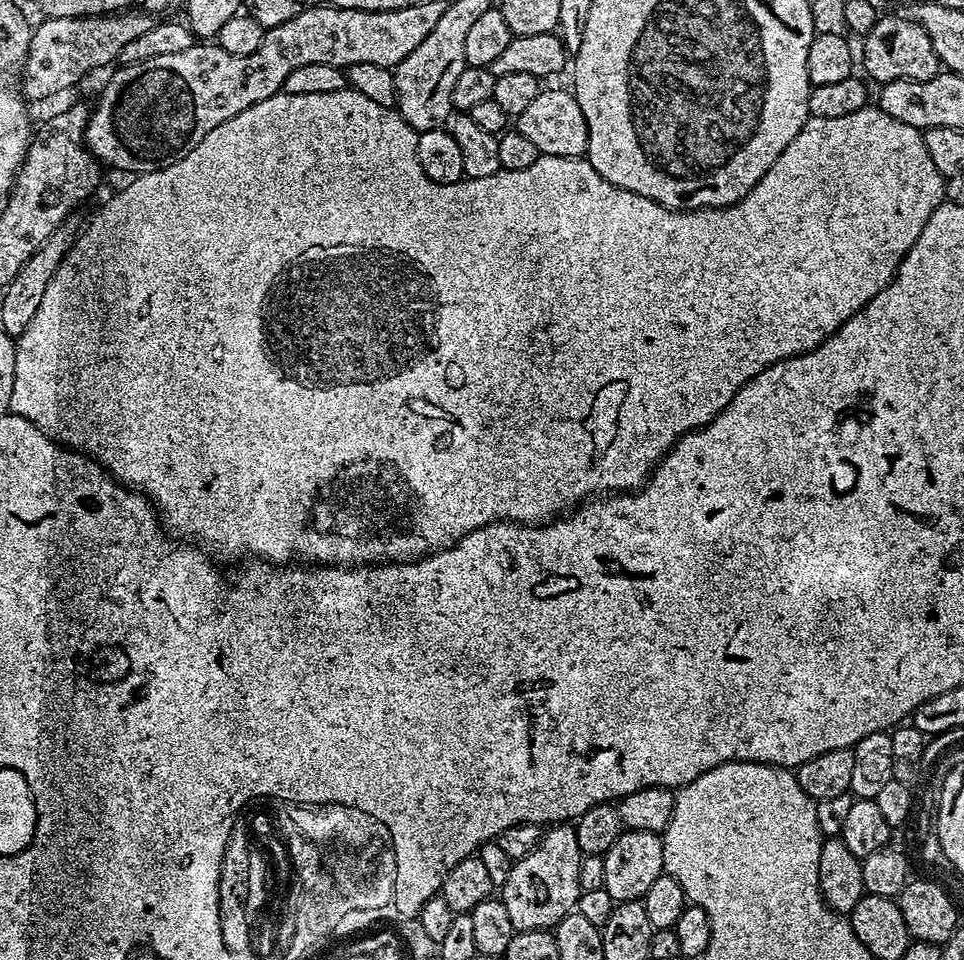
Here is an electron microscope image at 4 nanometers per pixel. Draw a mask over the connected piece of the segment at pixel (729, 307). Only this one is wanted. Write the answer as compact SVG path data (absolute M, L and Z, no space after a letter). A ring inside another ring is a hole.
M349 86L349 87L347 87L347 88L343 88L343 89L342 89L342 90L334 90L334 94L290 94L290 93L289 93L289 92L285 92L285 91L283 91L283 90L281 90L281 91L279 91L279 92L276 92L276 93L274 93L274 95L273 95L273 96L271 96L271 97L270 97L270 98L266 98L266 99L265 99L265 100L263 100L263 101L262 101L262 102L258 102L258 103L257 103L257 104L255 104L255 105L254 105L254 106L250 106L250 107L249 107L249 108L247 108L247 109L246 109L246 110L242 110L242 114L234 114L234 118L230 118L230 119L229 119L229 120L227 120L227 121L226 121L226 122L222 122L222 123L221 123L221 124L219 124L219 125L218 125L218 126L214 126L214 130L210 130L210 134L206 134L206 138L202 138L202 142L198 142L198 146L194 146L194 150L190 150L190 154L186 154L186 155L185 155L185 156L182 156L182 157L181 157L181 158L180 158L180 160L179 160L179 161L178 161L178 162L174 162L174 163L173 163L173 164L171 164L171 165L170 165L170 166L166 166L166 167L165 167L165 168L159 168L159 169L158 169L158 170L154 170L154 171L153 171L153 172L142 172L142 173L139 173L139 174L136 174L136 175L133 175L133 176L132 176L132 177L131 177L131 179L129 179L129 180L132 180L132 181L130 181L130 182L129 182L129 184L128 184L128 185L126 185L126 186L125 186L125 188L124 188L124 189L122 189L122 190L121 190L121 192L120 192L120 193L118 193L118 194L117 194L117 196L112 196L112 197L110 197L110 198L109 198L109 200L108 200L108 201L106 201L106 202L105 202L105 204L104 204L104 205L102 205L102 206L101 206L101 208L100 208L100 213L98 213L98 214L97 214L97 216L96 216L96 217L94 217L94 218L93 218L93 220L92 220L92 221L90 221L90 222L89 222L89 224L88 224L88 225L86 225L86 226L85 226L85 228L84 228L84 225L83 225L83 228L82 228L82 231L81 231L81 232L80 232L80 233L79 233L79 235L77 235L77 237L76 237L76 239L75 239L75 241L74 241L74 243L73 243L73 245L72 245L72 247L71 247L71 248L70 248L70 249L68 249L68 252L67 252L67 253L66 253L66 254L65 254L65 258L64 258L64 261L63 261L63 262L61 262L61 266L60 266L60 268L59 268L59 269L58 269L58 270L57 270L57 272L56 272L56 273L55 273L55 274L54 274L54 276L53 276L53 280L52 280L52 281L51 281L51 282L50 282L50 284L49 284L49 286L47 286L47 287L46 287L46 290L45 290L45 293L44 293L44 295L43 295L43 297L42 297L42 304L41 304L41 305L40 305L40 306L39 306L39 308L38 308L38 310L37 310L37 313L36 313L36 314L34 314L34 318L31 318L31 319L30 319L30 324L29 324L29 325L28 325L28 326L26 326L26 328L25 328L25 330L24 330L24 332L23 332L23 333L21 333L21 335L20 335L20 336L19 336L19 337L18 337L18 339L17 339L17 340L16 340L16 361L15 361L15 362L14 362L14 390L13 390L13 391L12 391L12 407L11 407L11 411L12 411L12 412L13 412L13 413L15 413L15 415L17 415L17 416L25 416L25 417L26 417L26 418L27 418L27 420L30 420L30 421L32 421L32 422L34 422L34 423L35 423L35 424L36 424L36 425L37 425L37 426L38 426L38 427L40 427L40 428L41 428L41 430L43 430L43 431L44 431L44 432L46 432L46 433L48 433L48 435L49 435L49 436L51 436L51 437L52 437L52 439L53 439L53 440L55 440L55 441L57 441L57 442L59 442L59 443L61 443L61 444L63 444L63 445L65 445L65 446L68 446L68 445L71 445L71 447L72 447L72 448L73 448L73 449L76 449L76 450L79 450L79 451L81 451L81 452L83 452L83 453L85 453L85 454L87 454L87 455L89 455L89 456L91 456L91 457L92 457L92 459L94 459L94 460L96 460L96 461L98 461L98 463L100 463L100 464L103 464L103 465L104 465L104 468L105 468L105 469L106 469L106 471L108 471L108 473L110 473L110 474L111 474L111 476L114 476L114 477L116 477L116 479L117 479L117 480L119 480L119 481L120 481L120 483L121 483L121 484L123 484L123 485L125 485L125 486L127 486L127 487L129 487L129 488L131 488L131 489L133 489L133 490L135 490L135 491L137 491L137 492L142 492L142 493L144 493L144 495L145 495L145 496L147 496L147 497L148 497L148 499L149 499L149 501L151 501L151 503L152 503L152 504L153 504L153 505L154 505L154 507L155 507L155 509L156 509L156 511L157 511L157 513L159 513L159 515L160 515L160 516L161 516L161 517L162 517L162 524L163 524L163 527L164 527L164 528L165 528L165 529L167 529L167 531L168 531L168 532L169 532L169 533L172 533L172 532L177 532L177 534L178 534L178 535L180 535L180 536L185 536L185 538L186 538L186 539L188 539L188 540L185 540L185 541L188 541L188 542L195 542L195 543L196 543L196 544L197 544L197 545L200 545L200 546L203 546L203 547L204 547L204 548L205 548L205 549L207 549L207 551L208 551L208 552L209 552L209 553L212 553L212 554L215 554L215 552L221 552L221 554L222 554L222 555L224 555L224 556L252 556L252 557L248 557L248 558L259 558L259 559L260 559L260 560L261 560L261 561L264 561L264 562L288 562L288 561L291 561L291 560L292 560L292 559L293 559L293 558L299 558L299 559L300 559L300 560L301 560L301 561L304 561L304 562L315 562L315 563L316 563L316 564L317 564L317 565L320 565L320 566L355 566L355 565L358 565L358 564L368 564L368 565L371 565L371 566L372 566L372 565L375 565L375 564L376 564L376 563L377 563L377 562L403 562L403 561L405 561L405 560L418 560L418 559L421 559L421 558L428 558L428 557L431 557L431 555L432 555L432 553L433 553L433 552L435 552L435 551L437 551L437 550L447 550L447 549L449 549L449 548L451 548L451 547L453 547L453 545L455 545L455 543L456 543L456 541L458 541L458 540L460 540L460 539L461 539L461 538L462 538L462 537L463 537L463 536L465 536L465 535L466 535L466 534L470 534L470 533L471 533L471 532L473 532L473 531L474 531L474 530L478 530L478 529L479 529L479 528L487 528L487 527L488 527L488 525L489 525L489 524L491 524L491 523L492 523L492 521L493 521L493 520L511 520L511 521L513 521L513 522L519 522L519 523L522 523L522 524L536 524L536 523L537 523L537 522L548 522L548 521L551 521L551 520L552 520L552 519L553 519L553 518L556 518L556 517L559 517L559 516L560 516L560 515L561 515L561 514L564 514L564 513L567 513L567 512L568 512L568 511L569 511L569 510L571 510L571 509L573 509L573 508L575 508L575 507L577 507L577 505L579 505L579 504L580 504L580 503L581 503L581 501L583 501L583 500L584 500L584 499L585 499L585 498L588 498L588 497L591 497L591 496L592 496L592 495L593 495L593 494L604 494L604 493L607 493L607 492L608 492L608 491L609 491L609 490L635 490L635 489L637 489L637 488L639 488L639 487L641 487L641 485L643 485L643 484L644 484L644 483L645 483L645 481L647 481L647 479L648 479L648 477L649 477L649 476L651 476L651 474L652 474L652 472L653 472L653 470L654 470L654 469L655 469L655 468L656 468L656 465L657 465L657 464L659 464L659 463L660 463L660 459L662 459L662 458L663 458L663 457L664 457L664 455L666 455L666 454L667 454L667 452L668 452L668 451L670 451L670 449L672 449L672 448L673 448L673 446L675 446L675 445L676 445L676 441L677 441L677 440L679 440L679 439L680 439L680 437L681 437L681 436L684 436L684 435L685 435L685 434L687 434L687 432L693 432L693 431L694 431L694 429L695 429L695 428L703 428L703 427L704 427L704 425L706 425L706 424L709 424L709 422L710 422L710 421L712 421L712 419L714 419L714 418L715 418L715 416L716 416L716 415L718 415L718 413L719 413L719 412L721 412L721 410L723 410L723 409L724 409L724 408L725 408L725 407L726 407L726 406L727 406L727 404L728 404L728 403L729 403L729 402L730 402L730 401L732 401L732 399L733 399L733 398L734 398L734 394L738 394L738 390L739 390L739 389L740 389L740 387L742 387L742 385L744 385L744 384L745 384L745 383L746 383L746 382L750 382L750 378L754 378L754 377L755 377L755 376L757 376L757 374L759 374L759 372L761 372L761 371L762 371L762 370L766 370L766 369L767 369L767 368L768 368L768 367L770 367L770 366L771 366L771 365L772 365L772 364L777 364L777 362L779 362L779 361L780 361L780 360L785 360L785 359L786 359L786 358L790 358L790 357L791 357L791 356L799 356L799 355L800 355L800 353L802 353L802 352L809 352L809 351L810 351L810 350L814 350L814 349L815 349L815 348L816 348L816 347L817 347L817 346L818 346L818 345L820 345L820 343L822 343L822 341L824 341L824 340L825 340L825 339L826 339L826 338L827 338L827 337L828 337L828 336L829 336L829 335L830 335L830 334L834 334L834 333L835 333L835 332L837 332L837 331L838 331L838 329L840 329L840 327L841 327L841 326L842 326L842 322L846 322L846 321L847 321L847 320L848 320L848 319L849 319L849 318L851 318L851 316L852 316L852 315L853 315L853 314L854 314L854 313L855 313L855 312L857 312L857 311L858 311L858 310L862 310L862 306L866 306L866 302L870 302L870 298L874 298L874 294L878 294L878 293L879 293L879 292L881 292L881 290L883 290L883 289L884 289L884 288L885 288L885 286L887 286L887 285L888 285L888 284L889 284L889 283L890 283L890 282L891 282L891 281L892 281L892 280L893 280L893 279L894 279L894 278L895 278L895 276L896 276L896 271L897 271L897 270L898 270L898 266L899 266L899 265L900 265L900 263L901 263L901 262L902 262L902 258L903 258L903 257L904 257L904 255L906 255L906 253L907 253L907 252L908 252L908 251L909 251L909 250L910 250L910 246L914 246L914 242L915 242L915 241L916 241L916 239L917 239L917 238L918 238L918 234L922 234L922 226L926 226L926 222L927 222L927 221L928 221L928 219L929 219L929 218L930 218L930 214L931 214L931 213L932 213L932 211L933 211L933 210L935 210L935 208L936 208L936 207L937 207L937 206L939 206L939 205L940 205L940 204L943 204L943 203L945 203L945 200L946 200L946 176L945 176L945 175L944 175L944 174L942 174L942 173L940 173L940 172L939 172L939 170L938 170L938 168L937 168L937 166L934 166L934 160L935 160L935 158L933 158L933 157L932 157L932 156L931 156L931 154L930 154L930 150L928 150L928 149L927 149L927 146L926 146L926 142L925 142L925 141L924 141L924 133L923 133L923 131L921 131L921 129L918 129L918 128L915 128L915 127L914 127L914 126L912 126L912 125L907 125L907 124L906 124L906 122L904 122L904 121L899 121L899 120L898 120L898 118L894 118L894 117L891 117L891 116L890 116L890 114L886 114L886 113L884 113L884 112L883 112L883 111L882 111L882 109L881 109L881 108L880 108L880 107L879 107L879 106L869 106L869 107L867 107L867 108L863 108L863 109L862 109L862 110L858 110L858 111L857 111L857 112L855 112L855 113L854 113L854 114L845 114L845 115L844 115L844 116L843 116L843 117L842 117L842 118L818 118L818 117L817 117L817 116L812 116L812 117L811 117L811 118L810 118L810 119L809 119L809 120L808 120L808 121L807 121L807 122L806 122L806 123L804 123L804 125L803 125L803 126L802 126L802 130L798 130L798 134L797 134L797 135L796 135L796 136L795 136L795 137L794 137L794 138L793 138L793 139L792 139L792 141L791 141L791 142L790 142L790 146L786 146L786 150L782 150L782 154L781 154L781 155L780 155L780 157L779 157L779 158L778 158L778 159L776 159L776 161L775 161L775 162L774 162L774 166L770 166L770 170L766 170L766 174L762 174L762 178L761 178L761 179L760 179L760 181L759 181L759 182L757 182L757 183L756 183L756 185L755 185L755 186L754 186L754 187L752 187L752 189L751 189L751 190L750 190L750 194L746 194L746 198L742 198L742 199L741 199L741 200L739 200L739 201L738 201L738 202L734 202L734 203L733 203L733 204L731 204L731 205L730 205L730 206L726 206L726 207L725 207L725 208L698 208L698 209L695 209L695 210L681 210L681 209L679 209L679 208L667 208L667 207L666 207L666 206L664 206L664 205L662 205L662 204L659 204L659 203L658 203L658 202L656 202L656 201L654 201L654 200L651 200L651 199L650 199L650 198L646 198L646 197L645 197L645 196L643 196L643 195L642 195L642 194L636 194L636 193L634 193L634 192L631 192L631 191L630 191L630 190L622 190L622 189L621 189L621 188L619 188L619 187L618 187L618 186L614 186L614 182L606 182L606 178L602 178L602 174L598 174L598 170L594 170L594 166L593 166L593 165L592 165L592 163L590 163L590 162L589 162L589 160L588 160L588 159L586 159L586 158L581 158L581 157L578 157L578 156L546 156L546 155L543 155L543 154L542 154L542 155L540 155L540 157L539 157L539 158L538 158L538 162L534 162L534 166L526 166L526 170L510 170L510 171L509 171L509 172L506 172L506 171L503 171L503 170L501 170L501 171L498 171L498 172L496 172L496 173L494 173L494 174L492 174L492 175L490 175L490 177L488 177L488 178L474 178L474 179L467 179L467 178L465 178L465 179L463 179L463 180L459 180L459 181L458 181L458 182L454 182L454 183L453 183L453 184L439 184L439 183L438 183L438 182L434 182L434 181L433 181L433 180L432 180L432 179L430 179L430 178L429 178L429 177L428 177L428 175L427 175L427 174L425 174L425 172L424 172L424 171L423 171L423 170L422 170L422 162L418 162L418 138L419 138L419 137L420 137L420 133L418 133L418 132L416 132L416 131L415 131L415 130L414 130L414 129L412 129L412 128L411 128L411 126L409 126L409 125L408 125L408 124L407 124L407 123L406 123L406 122L405 122L405 121L404 121L404 120L403 120L403 118L402 118L402 117L401 117L401 116L400 116L400 114L399 114L399 112L398 112L398 111L397 111L397 109L396 109L396 108L387 108L387 107L386 107L386 106L382 106L382 105L381 105L381 104L379 104L379 103L378 103L378 102L374 102L374 98L366 98L366 94L360 94L360 93L358 93L358 92L356 92L356 90L355 90L355 88L353 88L353 87L351 87L351 86Z

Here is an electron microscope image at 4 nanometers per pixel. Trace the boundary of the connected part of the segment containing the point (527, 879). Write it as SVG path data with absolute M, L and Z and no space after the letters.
M571 823L549 827L542 842L526 858L515 861L510 878L499 889L499 899L504 901L517 932L526 930L552 930L566 914L574 911L580 901L578 870L582 853L578 846L578 834Z

